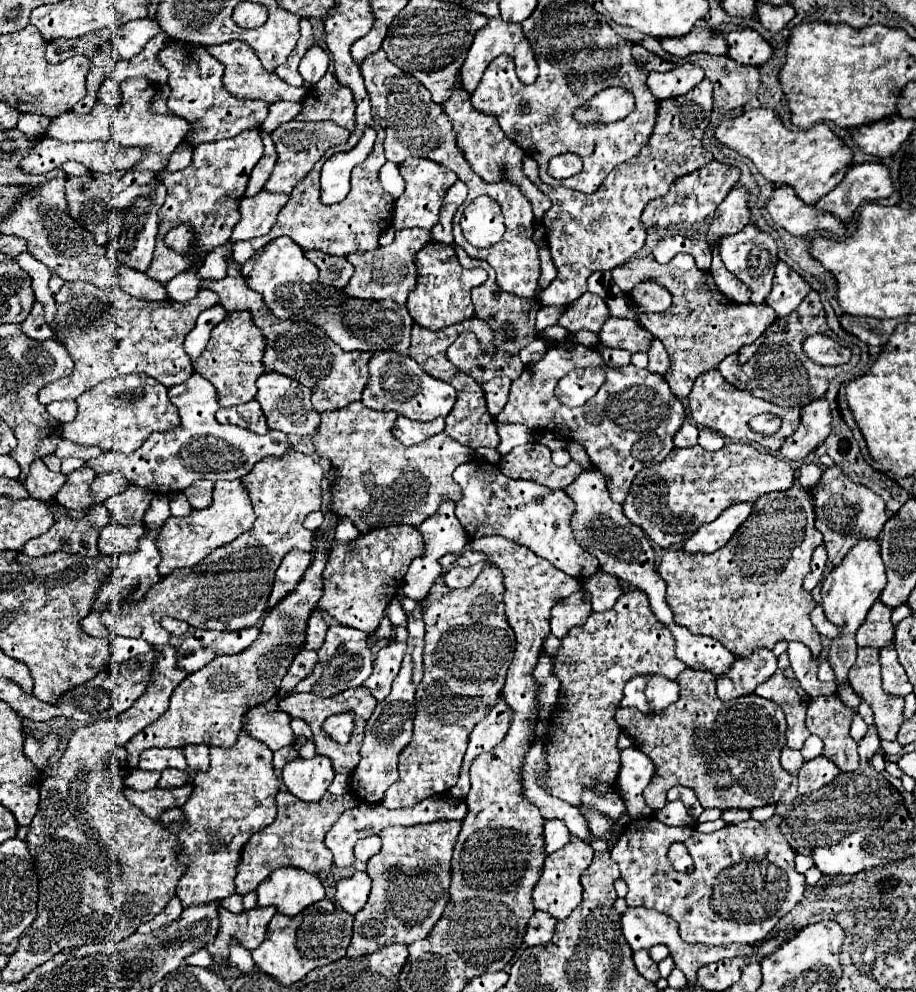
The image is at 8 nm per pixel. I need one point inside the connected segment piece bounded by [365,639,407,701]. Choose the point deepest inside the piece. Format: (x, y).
(388, 660)

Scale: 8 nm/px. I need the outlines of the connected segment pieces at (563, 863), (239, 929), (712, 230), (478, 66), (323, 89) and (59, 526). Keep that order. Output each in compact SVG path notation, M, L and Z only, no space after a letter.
M577 835L569 837L569 843L561 849L557 849L555 853L547 855L545 859L545 869L541 879L537 881L535 889L533 889L533 905L539 911L547 911L551 913L555 919L565 919L579 903L581 903L581 873L591 865L593 859L591 847L587 847L587 843L583 843L583 839L579 839Z
M219 907L219 921L221 921L219 933L217 933L215 941L207 945L209 953L215 959L213 969L221 973L229 967L227 943L231 939L239 939L239 943L243 947L249 947L249 949L259 947L261 941L265 939L267 925L275 913L277 913L275 907L253 907L249 911L235 915L235 913L227 911L225 907Z
M737 185L735 189L731 189L727 199L717 207L713 225L709 227L707 233L707 243L711 243L713 247L715 241L723 239L725 235L733 235L735 231L741 231L749 221L751 221L749 189Z
M493 17L493 19L489 19L489 23L483 29L479 29L475 33L475 39L473 39L473 45L469 47L467 59L461 65L461 85L467 93L475 91L475 87L481 81L481 75L483 75L485 67L499 55L509 55L515 61L517 77L523 79L523 83L533 83L537 79L537 63L535 63L531 45L529 45L529 41L525 39L525 35L521 31L521 25L505 23L501 17Z
M331 73L307 89L307 95L301 103L301 113L297 121L333 121L349 131L355 123L355 101L351 89L341 85Z
M47 501L53 517L55 517L55 523L53 527L41 535L41 537L35 537L31 541L25 543L23 547L23 553L29 555L29 557L39 557L39 555L47 555L51 551L67 551L67 553L79 553L79 555L97 555L97 537L99 537L99 531L101 527L105 527L109 523L109 513L107 513L107 507L103 505L93 505L93 507L87 507L87 509L77 509L77 511L71 511L71 509L65 509L65 507L59 507L55 501Z

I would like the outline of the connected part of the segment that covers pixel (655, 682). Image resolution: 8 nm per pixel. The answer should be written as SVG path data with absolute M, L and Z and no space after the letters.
M635 677L625 685L625 697L619 707L637 709L641 713L657 713L679 699L679 683L663 677Z

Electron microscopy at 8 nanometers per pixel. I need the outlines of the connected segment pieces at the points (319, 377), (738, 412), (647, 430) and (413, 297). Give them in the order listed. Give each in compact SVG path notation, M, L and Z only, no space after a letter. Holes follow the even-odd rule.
M227 261L227 275L225 279L213 281L203 279L201 289L213 289L219 295L219 303L227 311L241 311L249 309L253 315L255 325L263 331L267 339L263 363L267 371L277 371L283 375L289 375L303 383L305 387L313 389L313 407L323 413L331 409L343 409L353 401L361 399L361 391L367 383L367 361L371 359L371 353L367 351L343 351L337 347L319 327L311 327L311 323L293 323L293 321L281 321L275 319L275 315L269 311L269 307L263 303L263 295L253 291L247 281L241 275L241 269L235 261Z
M709 369L707 373L701 373L697 379L695 379L695 385L693 385L693 391L689 393L689 407L691 407L691 415L697 423L697 427L703 427L703 429L711 429L731 441L741 441L741 443L747 443L747 445L759 445L759 447L769 447L769 451L777 451L779 449L779 443L783 443L783 439L787 435L791 435L795 431L795 427L799 427L801 423L801 407L777 407L769 401L763 401L763 399L757 399L753 397L751 393L747 391L739 391L737 387L733 387L731 383L727 383L721 373L717 369ZM761 413L773 413L781 419L781 427L777 433L765 437L757 431L753 431L749 427L749 421L755 417L755 415L761 415Z
M549 341L547 345L547 353L541 361L527 365L521 373L519 379L515 379L511 383L509 389L509 401L507 405L501 409L499 415L495 415L495 423L497 425L525 425L533 431L541 431L541 433L555 433L567 441L577 441L579 445L585 447L591 463L609 477L609 491L611 491L611 499L615 503L623 503L633 477L651 465L661 463L673 449L673 437L675 433L681 429L681 425L685 423L685 409L681 405L681 401L671 393L671 389L667 387L667 381L661 373L651 373L649 369L639 369L633 363L625 365L625 367L609 367L603 357L599 355L599 351L591 349L591 347L583 347L579 343L555 343ZM577 369L601 369L605 373L605 383L601 385L601 389L597 391L597 395L591 399L591 403L585 403L579 409L569 409L565 405L561 405L555 397L555 387L559 383L561 377L565 377L571 371Z
M431 241L415 257L417 257L415 265L419 267L419 283L407 299L407 311L413 317L413 321L419 323L421 327L431 329L431 331L439 331L443 327L471 319L473 317L473 303L469 297L469 291L471 291L471 287L475 287L487 279L487 272L481 268L469 270L461 267L453 245L443 247L435 241ZM423 257L427 257L427 259L423 259Z

